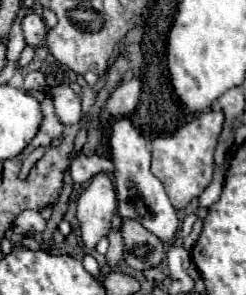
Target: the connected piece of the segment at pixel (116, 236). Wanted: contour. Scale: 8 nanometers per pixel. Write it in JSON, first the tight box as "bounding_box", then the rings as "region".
{"bounding_box":[106,231,124,269],"region":[[[110,231],[108,239],[110,239],[110,247],[108,247],[108,253],[106,253],[106,263],[108,263],[108,267],[114,269],[122,259],[122,247],[124,247],[122,235],[120,235],[120,231]]]}

